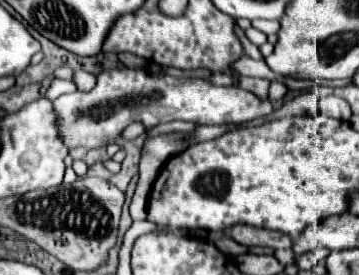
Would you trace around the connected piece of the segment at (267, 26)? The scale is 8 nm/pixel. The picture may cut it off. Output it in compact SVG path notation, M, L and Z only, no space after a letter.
M252 21L252 27L260 29L266 35L276 35L280 29L280 23L278 21Z

